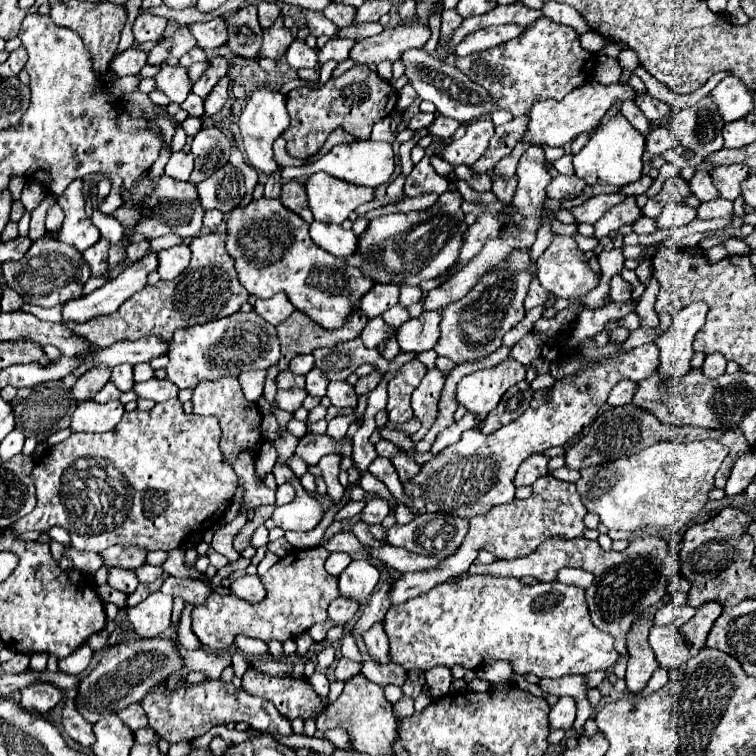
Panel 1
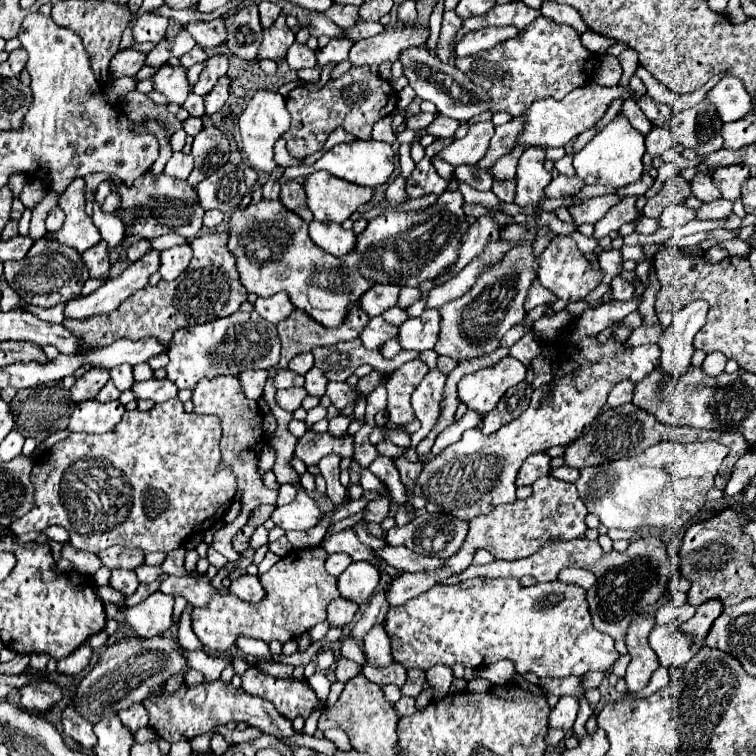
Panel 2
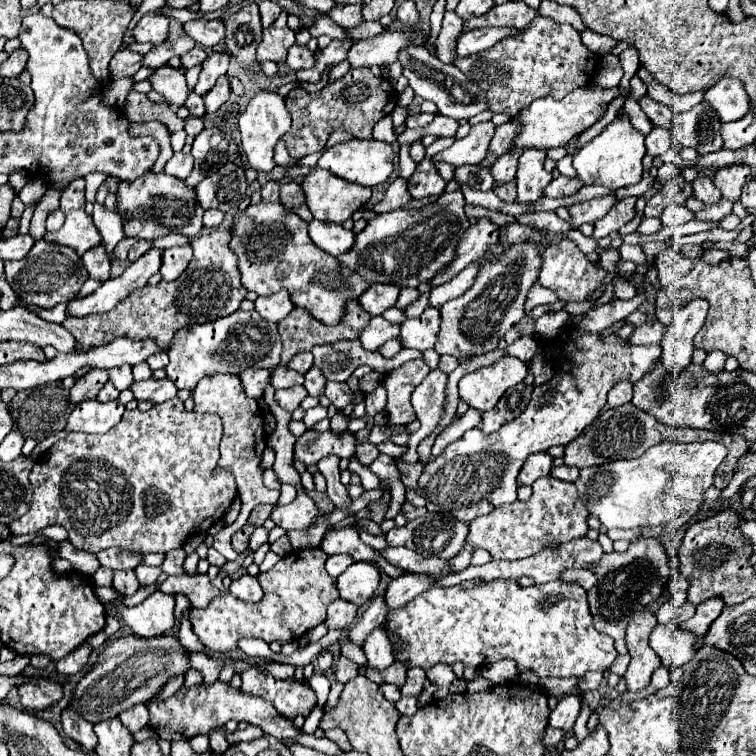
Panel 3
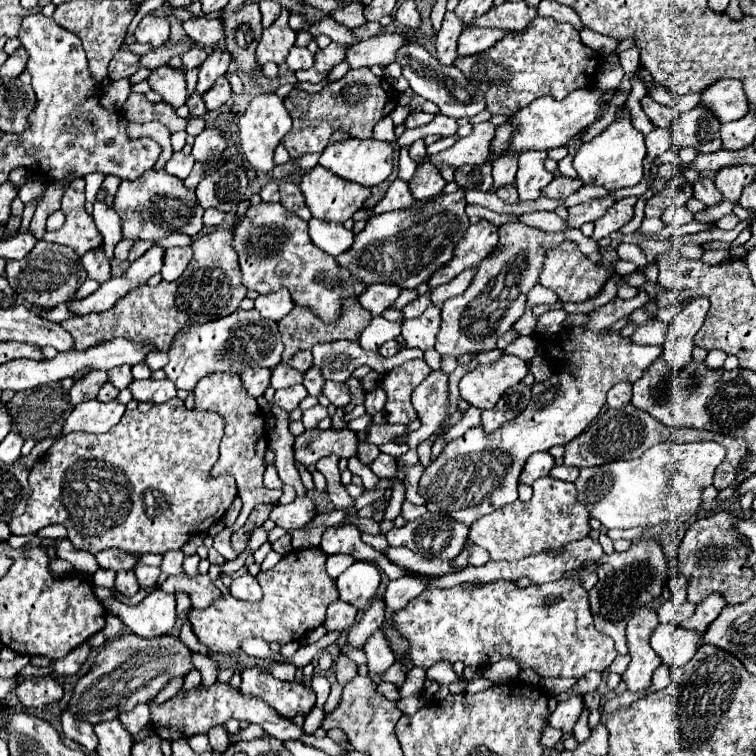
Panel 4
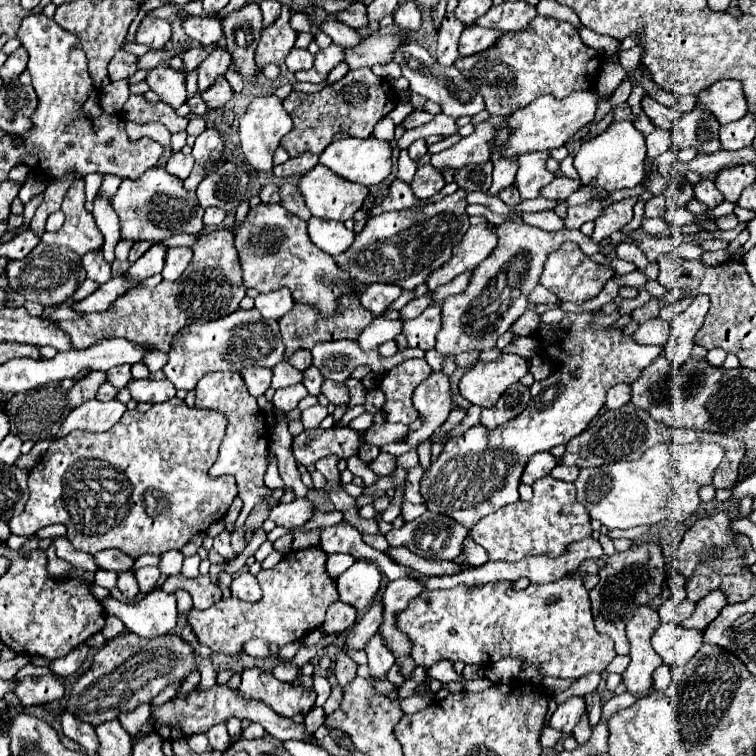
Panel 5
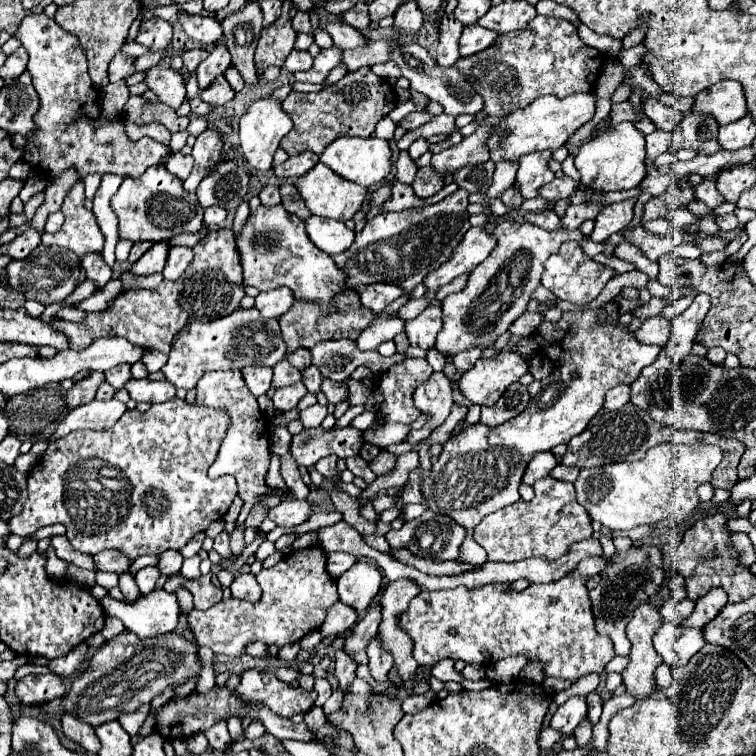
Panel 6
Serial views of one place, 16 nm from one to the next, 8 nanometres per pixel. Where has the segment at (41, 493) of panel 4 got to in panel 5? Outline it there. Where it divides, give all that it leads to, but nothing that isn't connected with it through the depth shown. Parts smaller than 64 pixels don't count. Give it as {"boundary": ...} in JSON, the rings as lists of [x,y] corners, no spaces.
{"boundary":[[[172,398],[162,404],[152,404],[148,412],[126,410],[120,422],[106,432],[70,432],[68,436],[54,440],[30,470],[30,498],[24,512],[8,522],[10,532],[30,536],[46,524],[60,522],[68,528],[68,540],[72,546],[88,554],[118,548],[126,556],[138,558],[142,554],[180,550],[194,534],[206,532],[206,528],[218,518],[222,520],[238,494],[232,476],[220,476],[216,480],[210,480],[208,476],[208,470],[218,456],[226,426],[228,418],[222,412],[188,406],[180,398]]]}

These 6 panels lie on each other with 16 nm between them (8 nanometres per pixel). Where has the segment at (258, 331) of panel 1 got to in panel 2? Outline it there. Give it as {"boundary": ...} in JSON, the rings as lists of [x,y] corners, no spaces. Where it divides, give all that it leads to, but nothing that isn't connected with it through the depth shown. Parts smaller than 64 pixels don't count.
{"boundary":[[[238,310],[232,316],[178,330],[168,346],[170,362],[166,372],[168,380],[172,380],[178,388],[194,390],[202,378],[214,378],[218,374],[238,376],[248,368],[274,368],[280,362],[280,350],[282,344],[274,324],[260,320],[256,310]]]}

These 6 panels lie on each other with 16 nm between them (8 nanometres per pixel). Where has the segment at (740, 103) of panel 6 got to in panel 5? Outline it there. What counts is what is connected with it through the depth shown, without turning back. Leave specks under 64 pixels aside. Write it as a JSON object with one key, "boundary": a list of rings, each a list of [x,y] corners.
{"boundary":[[[720,80],[698,94],[696,110],[712,114],[720,124],[740,120],[746,112],[746,98],[738,80]]]}

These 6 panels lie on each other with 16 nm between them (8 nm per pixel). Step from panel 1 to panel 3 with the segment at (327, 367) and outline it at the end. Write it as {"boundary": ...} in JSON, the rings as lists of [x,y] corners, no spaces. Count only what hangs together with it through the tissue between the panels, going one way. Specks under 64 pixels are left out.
{"boundary":[[[358,340],[320,344],[312,348],[312,354],[314,354],[314,366],[322,370],[326,380],[334,382],[346,382],[352,376],[352,372],[362,364],[368,364],[372,370],[380,374],[388,374],[394,368],[402,366],[404,362],[422,356],[420,350],[402,348],[394,358],[384,358],[380,352],[364,350]]]}

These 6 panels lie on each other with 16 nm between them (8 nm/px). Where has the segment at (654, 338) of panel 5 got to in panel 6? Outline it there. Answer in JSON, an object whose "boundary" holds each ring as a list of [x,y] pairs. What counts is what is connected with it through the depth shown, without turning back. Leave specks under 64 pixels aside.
{"boundary":[[[662,314],[652,316],[652,318],[648,318],[648,320],[640,326],[640,330],[636,332],[636,338],[638,338],[640,342],[646,342],[646,344],[660,344],[660,346],[664,346],[664,344],[668,342],[670,324],[672,324],[672,322],[670,322],[668,318],[664,318]]]}

